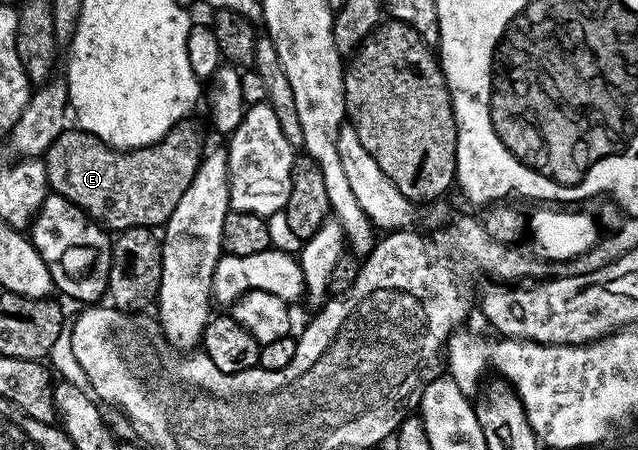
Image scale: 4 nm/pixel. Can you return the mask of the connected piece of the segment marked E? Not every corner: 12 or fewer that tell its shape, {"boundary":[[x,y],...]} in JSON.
{"boundary":[[192,121],[121,151],[66,129],[48,186],[112,233],[163,228],[206,154]]}

